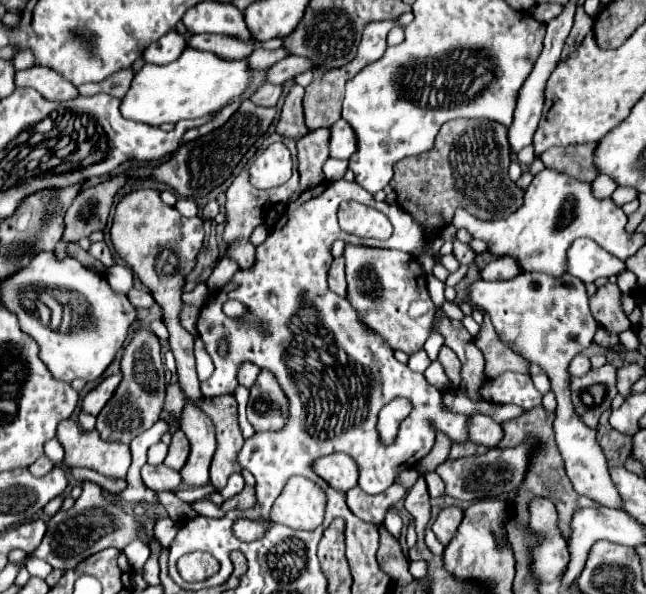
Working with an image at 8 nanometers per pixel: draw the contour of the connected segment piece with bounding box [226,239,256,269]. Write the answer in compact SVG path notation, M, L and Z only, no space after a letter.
M238 241L238 245L234 245L230 251L226 251L226 253L230 253L232 257L234 257L234 261L238 261L238 265L240 265L240 269L248 269L252 263L254 263L254 251L256 251L256 247L248 241Z

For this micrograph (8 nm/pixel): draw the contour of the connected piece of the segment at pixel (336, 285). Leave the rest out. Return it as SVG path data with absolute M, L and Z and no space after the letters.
M344 257L334 259L332 267L330 267L330 275L328 275L328 283L330 289L342 297L346 297L346 273L344 273Z

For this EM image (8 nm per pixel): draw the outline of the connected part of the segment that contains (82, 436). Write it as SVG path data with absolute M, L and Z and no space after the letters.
M64 419L58 425L56 439L60 441L60 445L66 451L66 457L64 457L66 467L86 467L86 469L92 469L92 471L96 471L96 473L100 473L104 477L116 477L116 479L126 477L126 471L128 471L130 459L132 459L128 445L106 443L106 441L100 439L98 431L84 431L78 425L78 421L74 421L74 419Z

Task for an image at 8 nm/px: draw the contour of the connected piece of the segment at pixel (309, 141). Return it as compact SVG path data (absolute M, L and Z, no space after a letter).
M314 129L298 141L298 161L300 161L300 187L302 191L316 187L324 181L322 165L330 155L330 129Z

